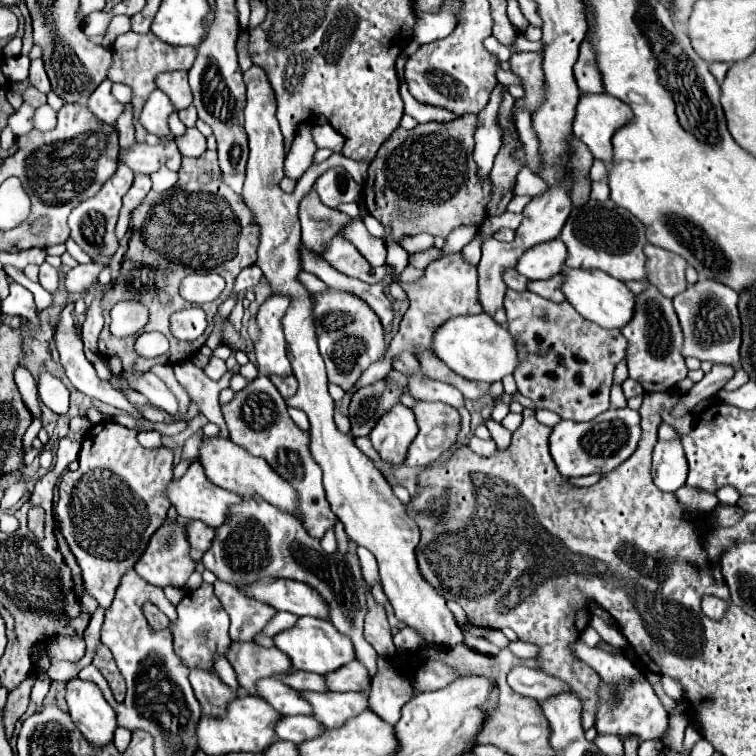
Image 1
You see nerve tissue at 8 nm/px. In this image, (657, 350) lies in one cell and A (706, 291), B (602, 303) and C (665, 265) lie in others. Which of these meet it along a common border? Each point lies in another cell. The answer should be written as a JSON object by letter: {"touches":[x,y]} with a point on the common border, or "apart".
{"A":{"touches":[680,328]},"B":{"touches":[633,312]},"C":{"touches":[660,291]}}

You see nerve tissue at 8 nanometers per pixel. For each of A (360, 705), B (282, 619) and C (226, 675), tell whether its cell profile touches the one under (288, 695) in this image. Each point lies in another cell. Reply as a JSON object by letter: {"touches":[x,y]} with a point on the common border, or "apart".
{"A":{"touches":[308,702]},"B":"apart","C":"apart"}

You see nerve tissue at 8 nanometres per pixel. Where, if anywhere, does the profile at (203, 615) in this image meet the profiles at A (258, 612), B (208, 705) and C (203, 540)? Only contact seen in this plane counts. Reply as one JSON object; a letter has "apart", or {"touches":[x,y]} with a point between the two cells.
{"A":{"touches":[225,611]},"B":{"touches":[202,669]},"C":"apart"}

